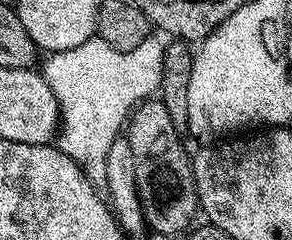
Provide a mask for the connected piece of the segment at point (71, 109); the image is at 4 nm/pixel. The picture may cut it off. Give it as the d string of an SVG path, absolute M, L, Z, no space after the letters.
M94 36L79 44L79 48L71 48L58 54L50 53L46 57L49 59L45 62L43 73L47 84L53 90L59 111L59 133L56 135L55 145L68 158L75 160L78 166L87 168L89 181L94 184L102 181L107 164L107 152L111 149L112 142L122 133L131 111L142 100L158 93L167 45L166 39L161 38L150 36L137 48L129 52L121 52L111 48L110 44L105 43L98 36Z

